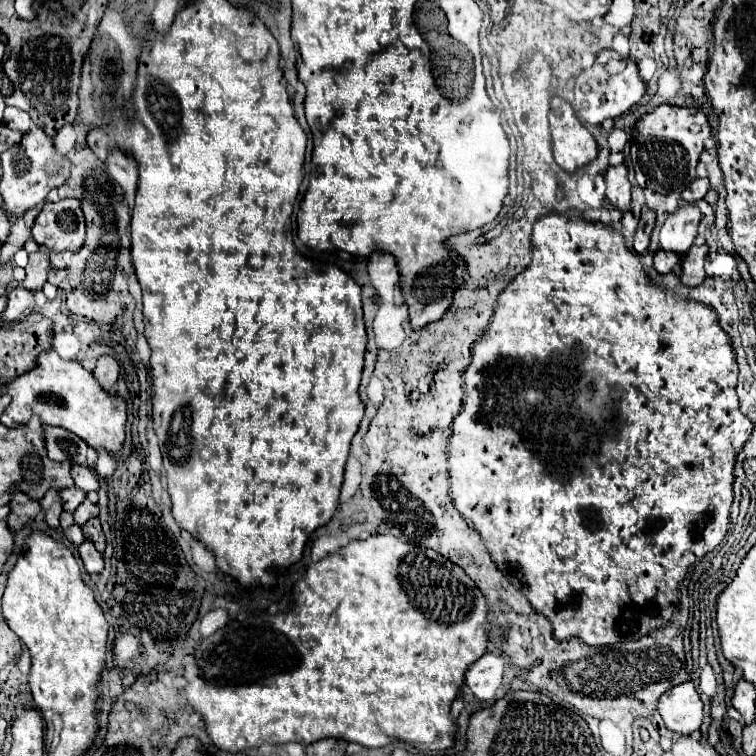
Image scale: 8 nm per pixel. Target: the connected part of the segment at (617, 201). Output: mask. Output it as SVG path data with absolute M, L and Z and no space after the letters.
M623 165L609 167L605 171L605 183L607 183L605 197L609 199L609 203L617 211L627 213L629 207L631 207L631 185L629 185L629 179L627 179L627 169Z

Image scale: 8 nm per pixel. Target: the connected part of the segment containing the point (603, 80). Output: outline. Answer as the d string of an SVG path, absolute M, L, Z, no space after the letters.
M603 51L597 61L593 63L591 69L583 71L579 77L577 77L577 83L575 83L575 107L579 111L579 117L589 123L589 125L599 125L603 123L605 119L617 119L621 117L623 113L627 113L633 105L637 105L637 101L641 101L641 97L645 95L645 85L643 81L639 79L639 73L637 73L637 65L635 61L631 61L627 57L627 63L625 63L625 69L615 73L615 75L609 75L605 71L605 65L611 61L611 59L621 59L615 51Z

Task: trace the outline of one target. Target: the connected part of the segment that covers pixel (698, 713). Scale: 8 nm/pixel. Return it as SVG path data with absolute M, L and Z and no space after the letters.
M691 681L671 687L659 697L657 705L667 729L675 735L697 735L703 723L703 703Z

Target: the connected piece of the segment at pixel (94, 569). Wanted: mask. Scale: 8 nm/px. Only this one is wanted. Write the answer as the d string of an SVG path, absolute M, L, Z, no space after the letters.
M85 539L81 545L79 545L79 555L85 563L85 569L87 573L101 573L103 571L103 557L101 553L95 549L93 543L89 543L89 539Z

